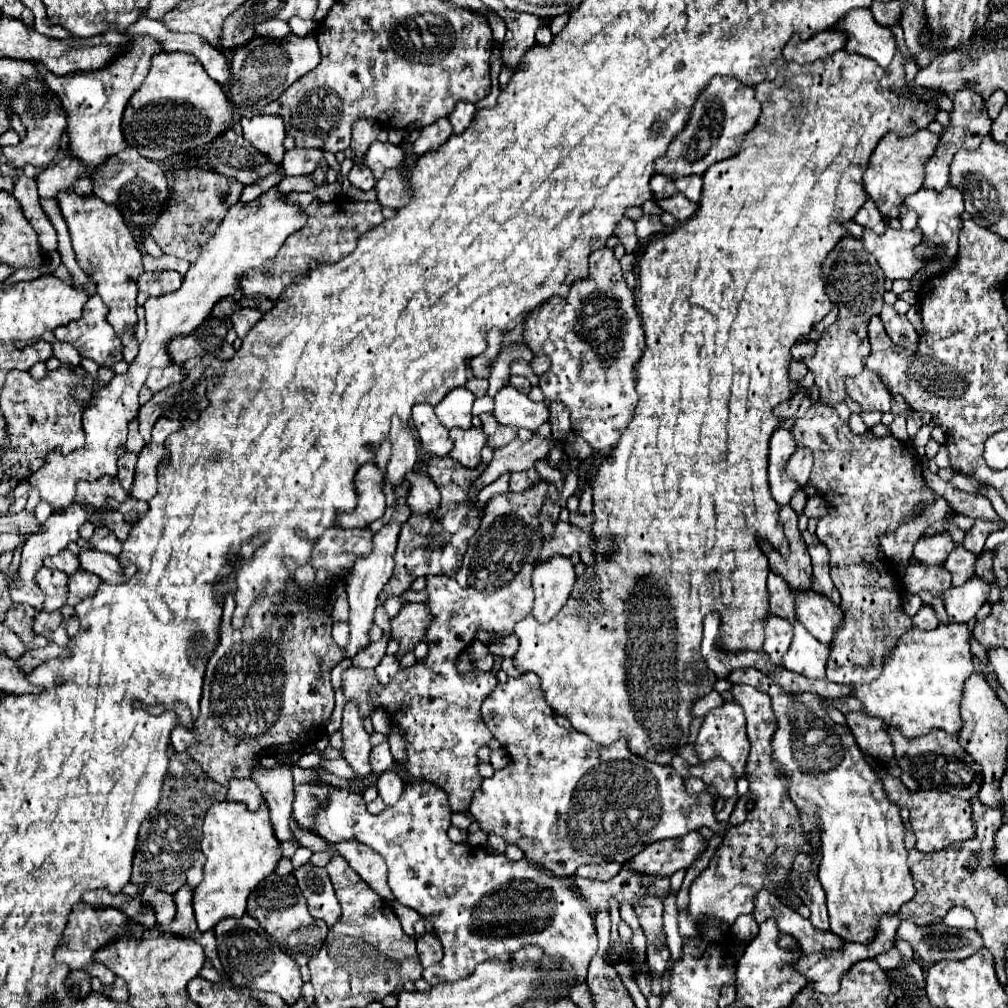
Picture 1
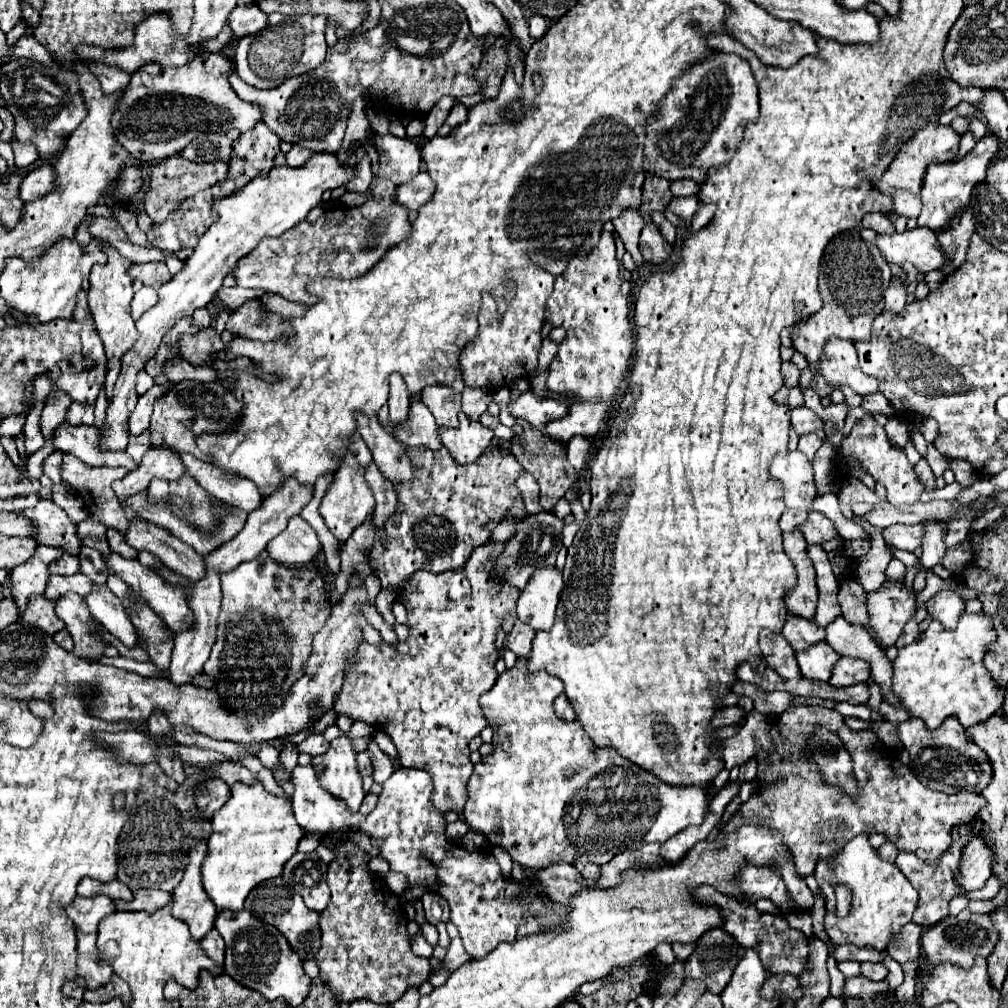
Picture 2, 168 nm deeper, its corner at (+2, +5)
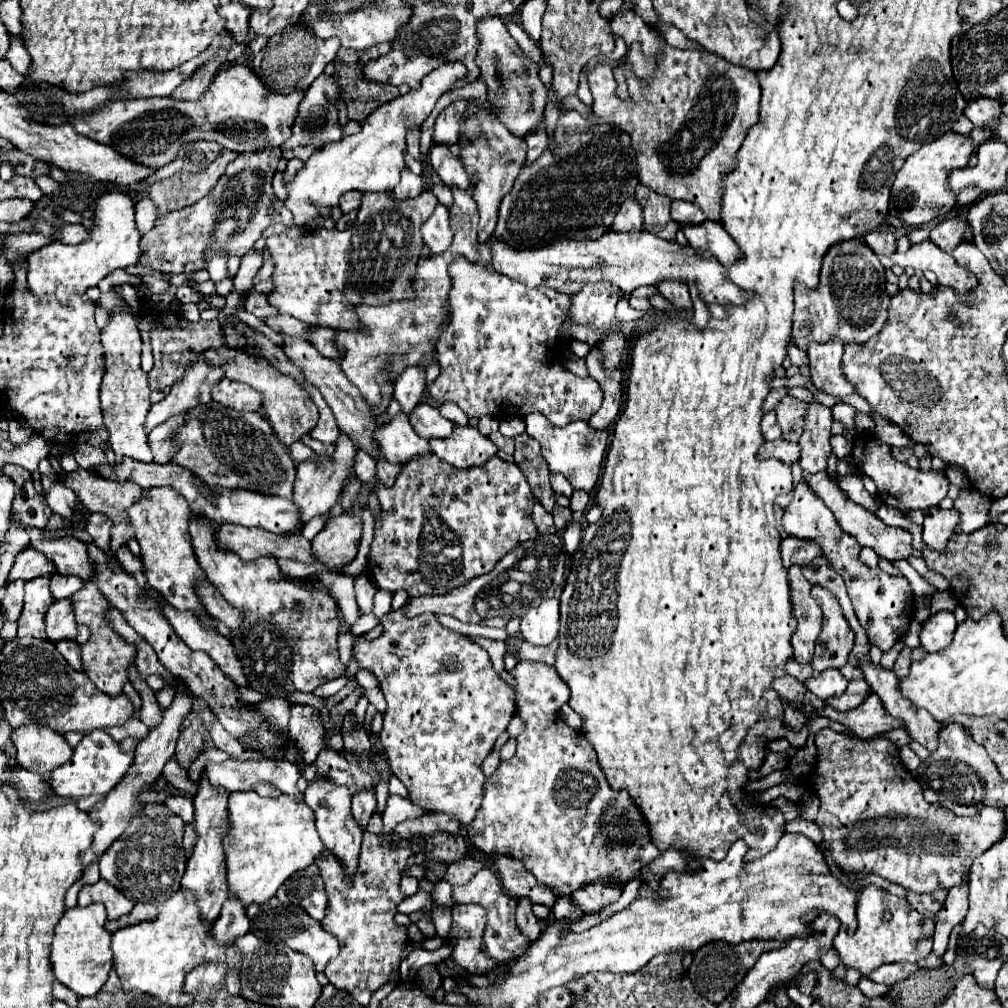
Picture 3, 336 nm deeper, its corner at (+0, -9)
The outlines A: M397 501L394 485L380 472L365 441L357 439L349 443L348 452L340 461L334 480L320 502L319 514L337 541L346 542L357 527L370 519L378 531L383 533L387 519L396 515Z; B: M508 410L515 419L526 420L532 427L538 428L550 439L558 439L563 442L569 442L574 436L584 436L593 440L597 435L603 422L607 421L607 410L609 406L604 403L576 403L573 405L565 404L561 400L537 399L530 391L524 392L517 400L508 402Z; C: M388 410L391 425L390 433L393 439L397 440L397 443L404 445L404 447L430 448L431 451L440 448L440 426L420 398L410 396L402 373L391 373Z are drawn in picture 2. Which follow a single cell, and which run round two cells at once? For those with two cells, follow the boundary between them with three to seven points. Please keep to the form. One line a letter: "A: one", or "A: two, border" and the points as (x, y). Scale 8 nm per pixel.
A: two, border (372, 461), (365, 467), (364, 472), (364, 477), (375, 502), (371, 515), (372, 518)
B: two, border (570, 405), (569, 410), (564, 416), (550, 421), (545, 426), (545, 433)
C: two, border (412, 397), (408, 407), (407, 418), (403, 422), (391, 426)

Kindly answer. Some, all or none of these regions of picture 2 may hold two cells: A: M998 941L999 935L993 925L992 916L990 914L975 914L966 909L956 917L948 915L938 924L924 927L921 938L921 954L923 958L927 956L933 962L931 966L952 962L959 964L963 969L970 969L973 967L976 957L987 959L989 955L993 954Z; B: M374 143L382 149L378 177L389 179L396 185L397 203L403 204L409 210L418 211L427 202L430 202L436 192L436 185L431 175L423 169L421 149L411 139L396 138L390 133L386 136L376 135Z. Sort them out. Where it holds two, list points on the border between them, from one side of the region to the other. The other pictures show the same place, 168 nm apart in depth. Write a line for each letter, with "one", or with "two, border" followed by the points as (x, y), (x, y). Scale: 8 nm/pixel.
A: one
B: two, border (423, 169), (411, 179), (396, 185)

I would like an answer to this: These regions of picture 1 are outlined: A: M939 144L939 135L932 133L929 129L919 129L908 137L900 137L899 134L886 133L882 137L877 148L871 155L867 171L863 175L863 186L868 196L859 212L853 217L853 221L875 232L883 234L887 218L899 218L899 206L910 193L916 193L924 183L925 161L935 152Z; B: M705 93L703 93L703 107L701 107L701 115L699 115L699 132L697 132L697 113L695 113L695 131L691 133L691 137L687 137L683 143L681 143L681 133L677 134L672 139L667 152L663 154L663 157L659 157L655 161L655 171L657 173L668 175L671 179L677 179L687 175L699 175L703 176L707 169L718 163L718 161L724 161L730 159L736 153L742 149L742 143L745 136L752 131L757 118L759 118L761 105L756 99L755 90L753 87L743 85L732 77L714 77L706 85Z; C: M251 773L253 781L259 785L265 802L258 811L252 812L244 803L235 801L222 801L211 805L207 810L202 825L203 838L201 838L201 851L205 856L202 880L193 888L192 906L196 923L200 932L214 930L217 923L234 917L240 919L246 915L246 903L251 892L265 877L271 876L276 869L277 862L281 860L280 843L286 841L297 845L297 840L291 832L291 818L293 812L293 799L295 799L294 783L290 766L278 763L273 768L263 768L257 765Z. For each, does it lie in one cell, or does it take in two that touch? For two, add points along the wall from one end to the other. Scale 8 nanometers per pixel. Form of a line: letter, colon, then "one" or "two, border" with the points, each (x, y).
A: two, border (868, 198), (876, 204), (878, 210), (886, 218)
B: one
C: two, border (265, 801), (270, 825), (274, 835), (280, 842)

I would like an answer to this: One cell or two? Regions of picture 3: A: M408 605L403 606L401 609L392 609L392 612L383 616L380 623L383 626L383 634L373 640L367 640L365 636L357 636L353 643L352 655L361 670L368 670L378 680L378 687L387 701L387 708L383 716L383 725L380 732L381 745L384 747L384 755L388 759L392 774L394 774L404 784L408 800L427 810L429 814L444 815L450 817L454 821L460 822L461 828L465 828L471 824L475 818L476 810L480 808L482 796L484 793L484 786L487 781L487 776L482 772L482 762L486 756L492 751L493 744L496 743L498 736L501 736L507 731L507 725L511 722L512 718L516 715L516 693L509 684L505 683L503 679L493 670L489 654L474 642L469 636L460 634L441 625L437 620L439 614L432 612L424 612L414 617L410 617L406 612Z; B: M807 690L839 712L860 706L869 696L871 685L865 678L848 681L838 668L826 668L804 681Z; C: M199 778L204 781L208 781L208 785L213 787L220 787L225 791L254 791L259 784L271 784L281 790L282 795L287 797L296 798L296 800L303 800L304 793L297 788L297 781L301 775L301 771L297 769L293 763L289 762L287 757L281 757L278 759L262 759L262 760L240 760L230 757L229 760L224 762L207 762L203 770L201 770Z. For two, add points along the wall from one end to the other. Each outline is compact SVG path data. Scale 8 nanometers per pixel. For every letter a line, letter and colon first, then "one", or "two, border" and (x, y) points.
A: one
B: two, border (849, 681), (840, 694), (823, 700)
C: one

